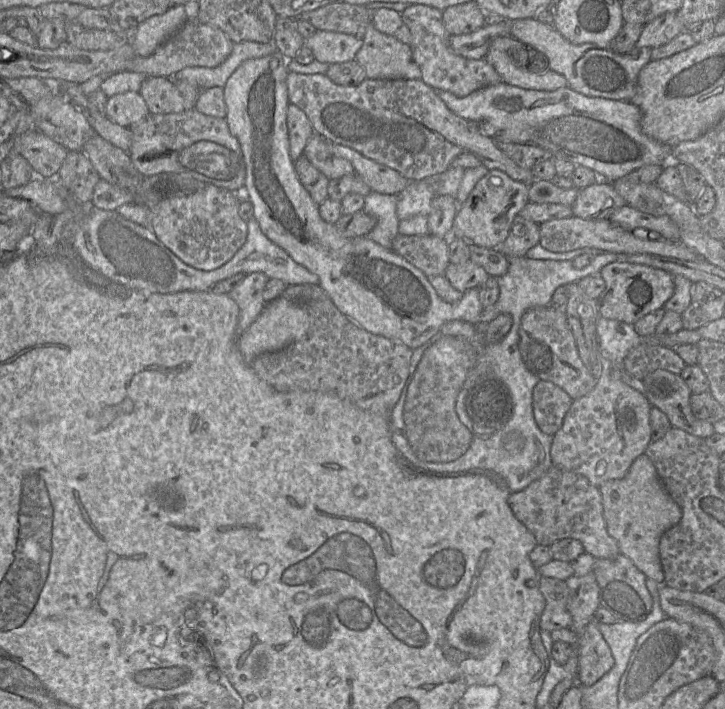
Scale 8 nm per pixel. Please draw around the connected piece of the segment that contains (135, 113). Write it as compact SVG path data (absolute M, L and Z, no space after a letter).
M128 91L107 99L105 115L114 123L129 128L149 114L148 107L139 92Z

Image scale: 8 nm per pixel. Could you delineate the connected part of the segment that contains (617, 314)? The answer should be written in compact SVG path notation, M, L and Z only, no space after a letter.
M614 261L600 270L605 289L598 298L599 315L635 324L646 314L664 307L674 293L673 275L665 270L625 261Z

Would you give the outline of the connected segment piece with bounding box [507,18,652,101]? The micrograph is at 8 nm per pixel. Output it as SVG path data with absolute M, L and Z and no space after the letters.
M536 18L507 20L510 36L519 40L525 48L534 48L548 59L549 70L563 75L568 87L590 97L630 101L636 93L638 75L651 60L650 47L634 47L630 52L619 54L610 45L595 43L573 44L552 25Z

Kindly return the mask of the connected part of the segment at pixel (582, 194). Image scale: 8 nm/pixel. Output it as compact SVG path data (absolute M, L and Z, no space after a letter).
M597 183L582 188L571 205L573 216L587 220L608 218L617 209L626 206L626 201L611 183Z

